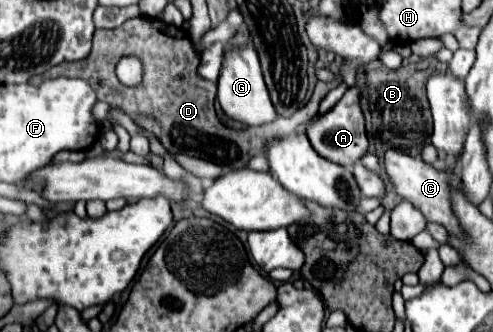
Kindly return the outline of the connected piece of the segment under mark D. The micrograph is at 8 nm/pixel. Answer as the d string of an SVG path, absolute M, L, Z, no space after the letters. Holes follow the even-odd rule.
M137 16L115 30L95 30L91 54L83 58L83 62L59 64L47 74L31 78L31 84L41 84L47 78L59 76L85 78L101 102L121 108L139 128L151 130L167 148L167 152L203 158L221 166L223 170L239 170L243 164L249 164L253 154L265 152L269 140L293 134L299 122L307 122L313 114L317 114L319 102L325 98L325 94L343 82L341 76L337 76L333 82L317 82L311 100L291 118L275 118L259 128L235 130L219 122L213 108L217 84L203 80L197 74L197 66L199 56L183 28L165 24L163 20ZM123 56L135 56L145 66L145 80L137 86L121 84L115 74L115 66Z

